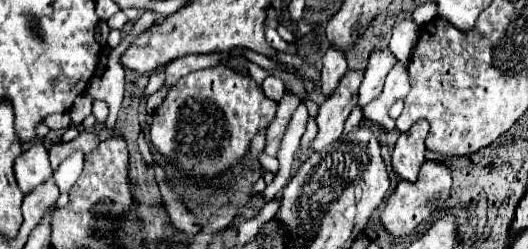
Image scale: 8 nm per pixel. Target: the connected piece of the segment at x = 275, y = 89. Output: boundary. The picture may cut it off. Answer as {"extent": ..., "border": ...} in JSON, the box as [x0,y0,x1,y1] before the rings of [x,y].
{"extent":[263,75,285,99],"border":[[[269,75],[265,81],[263,81],[263,91],[267,93],[267,95],[271,95],[271,99],[281,99],[283,97],[283,93],[285,93],[285,85],[283,85],[283,81],[279,79],[279,77],[275,77],[275,75]]]}

